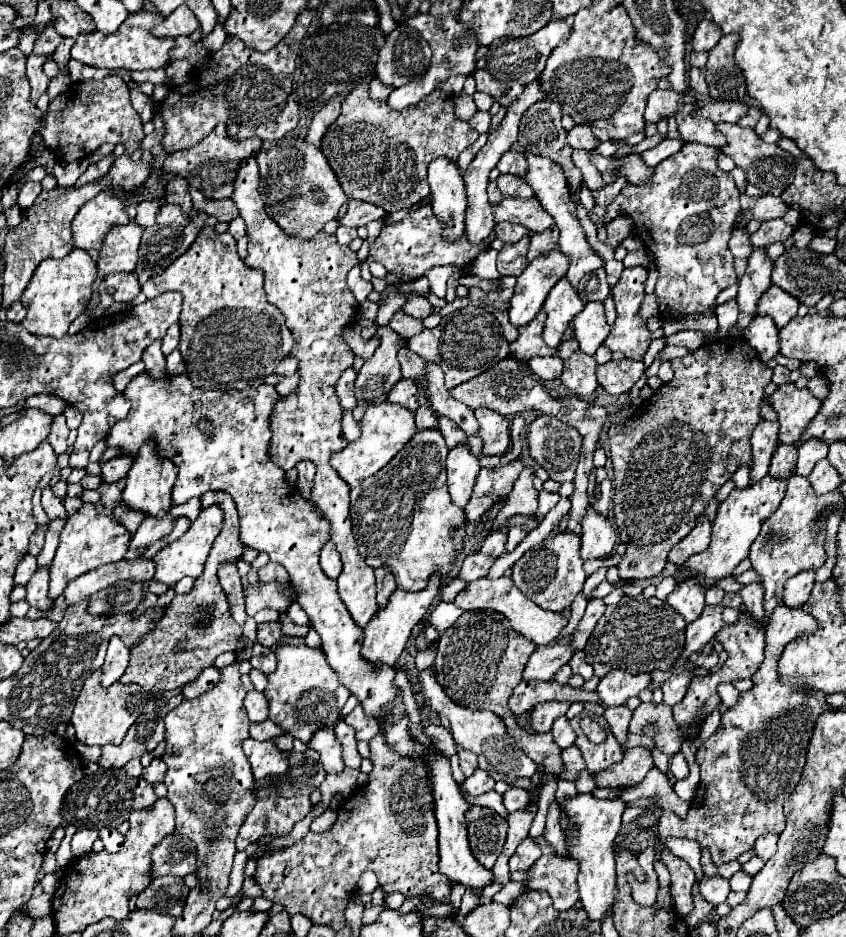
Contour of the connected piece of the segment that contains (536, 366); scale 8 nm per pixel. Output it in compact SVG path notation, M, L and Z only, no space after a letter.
M534 357L528 361L528 367L540 381L552 381L562 375L560 357Z

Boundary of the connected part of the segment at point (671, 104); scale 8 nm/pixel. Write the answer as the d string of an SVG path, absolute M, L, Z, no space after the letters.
M654 89L646 105L646 115L644 115L646 123L658 123L664 117L672 117L684 103L692 103L692 101L696 101L696 97L690 93L680 95L676 91Z

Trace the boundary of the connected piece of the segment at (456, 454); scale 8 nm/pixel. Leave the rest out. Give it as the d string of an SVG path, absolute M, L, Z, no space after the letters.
M466 445L450 449L450 453L446 457L446 471L448 471L450 499L452 499L452 503L456 503L456 507L464 509L472 495L474 479L480 471L478 457L472 455Z

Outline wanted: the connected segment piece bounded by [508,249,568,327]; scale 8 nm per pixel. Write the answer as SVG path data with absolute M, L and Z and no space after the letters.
M554 249L544 257L534 259L524 273L516 279L514 295L510 299L508 317L514 327L522 327L534 319L542 309L542 303L552 285L564 277L568 269L568 257Z

